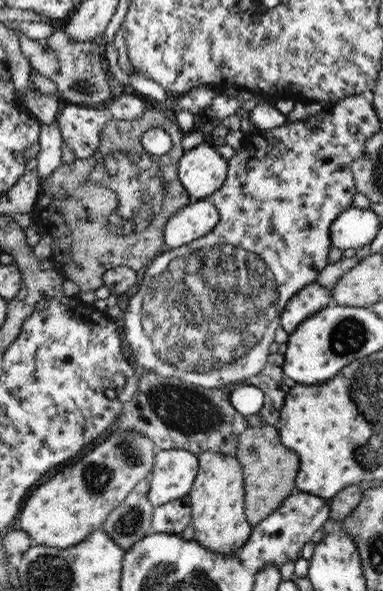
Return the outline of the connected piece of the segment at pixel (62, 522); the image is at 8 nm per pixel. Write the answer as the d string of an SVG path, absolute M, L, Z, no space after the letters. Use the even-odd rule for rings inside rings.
M136 431L113 432L78 462L33 490L16 526L27 532L34 544L75 547L92 532L101 530L111 512L151 474L155 455L155 442L150 437Z

